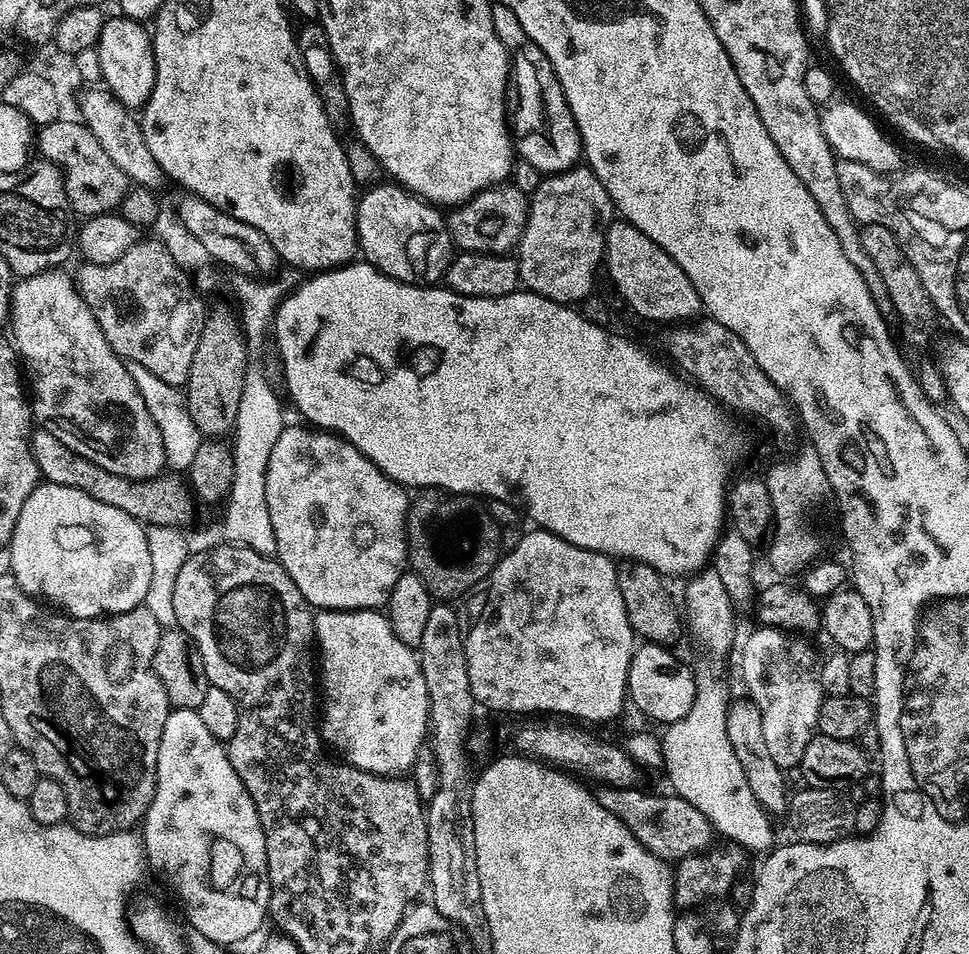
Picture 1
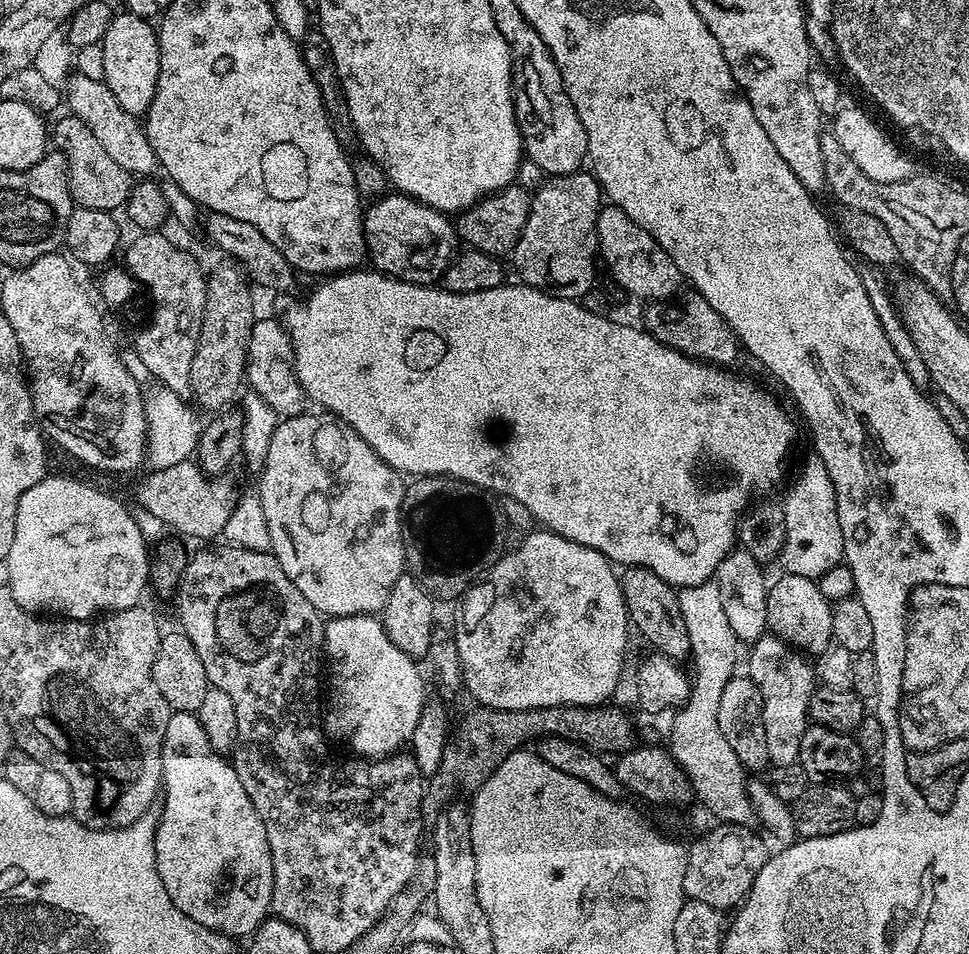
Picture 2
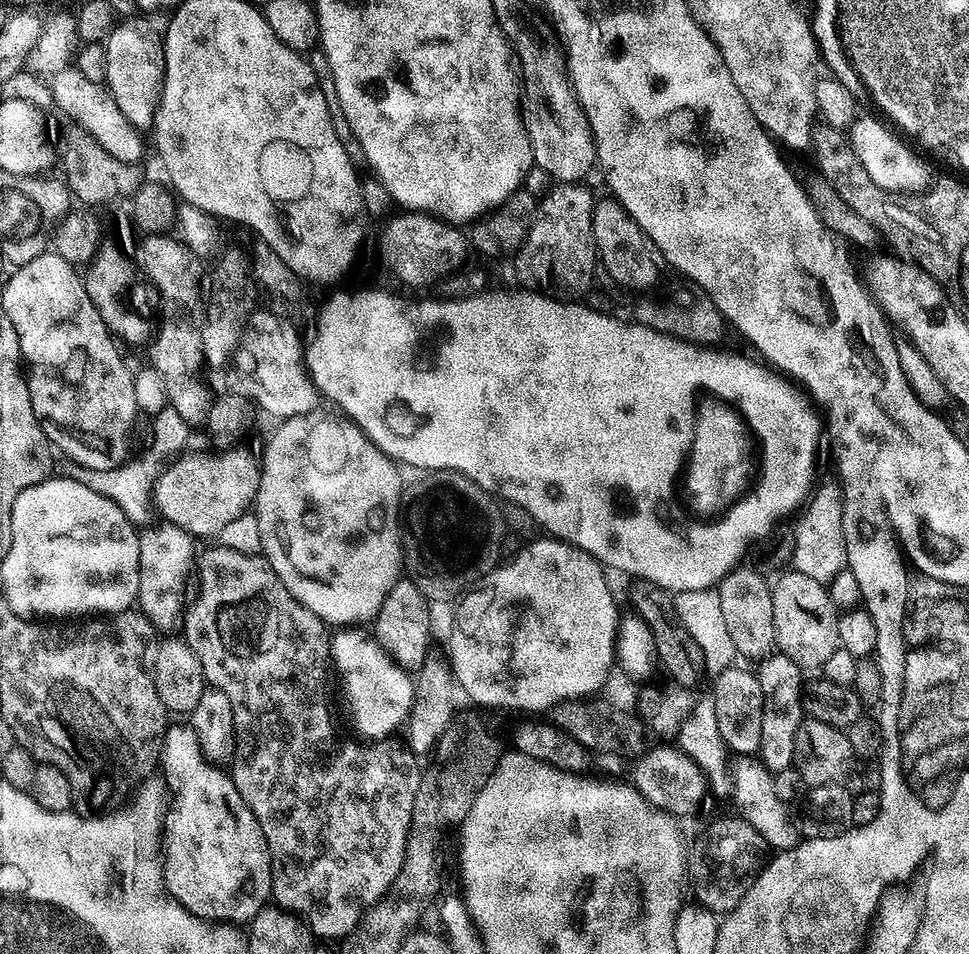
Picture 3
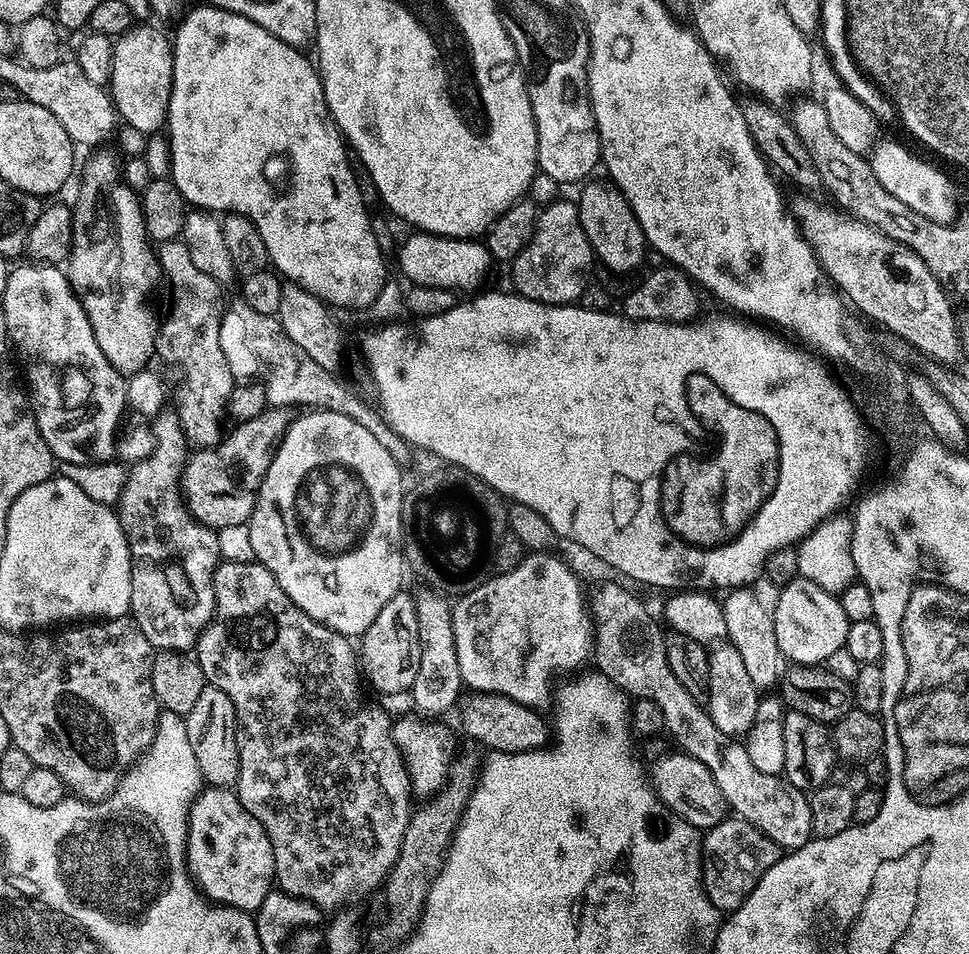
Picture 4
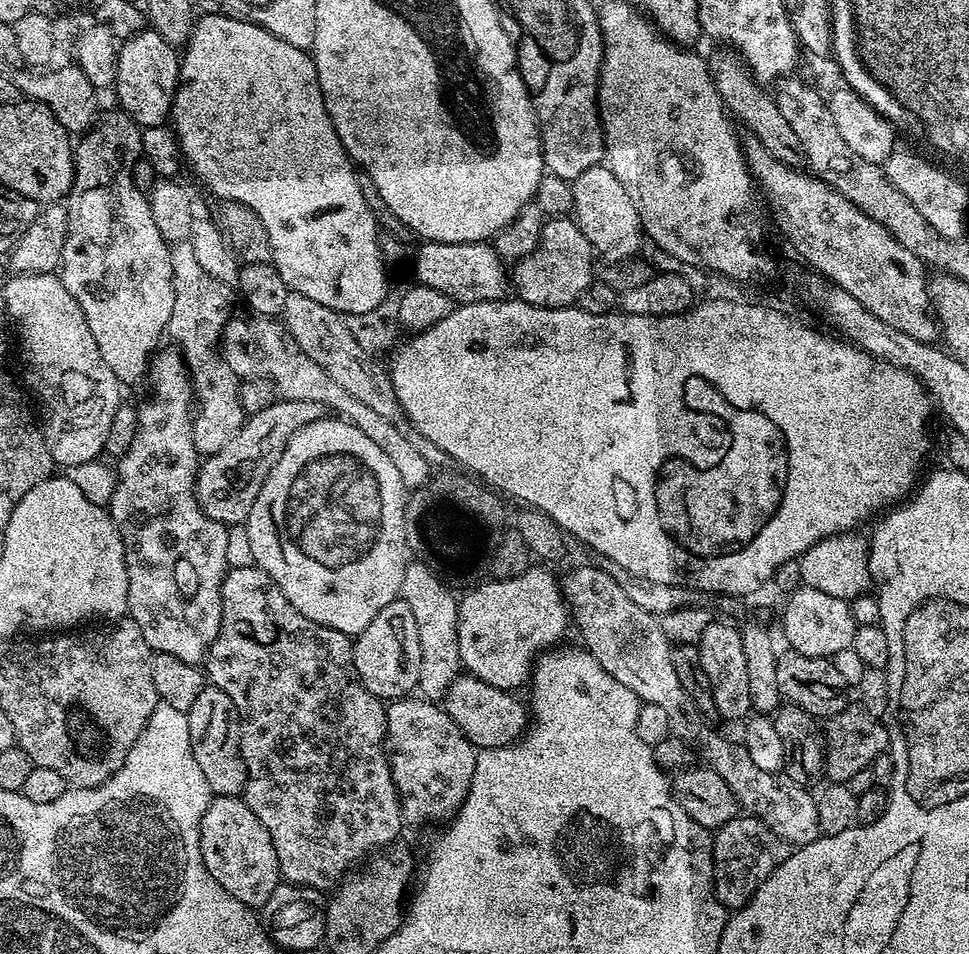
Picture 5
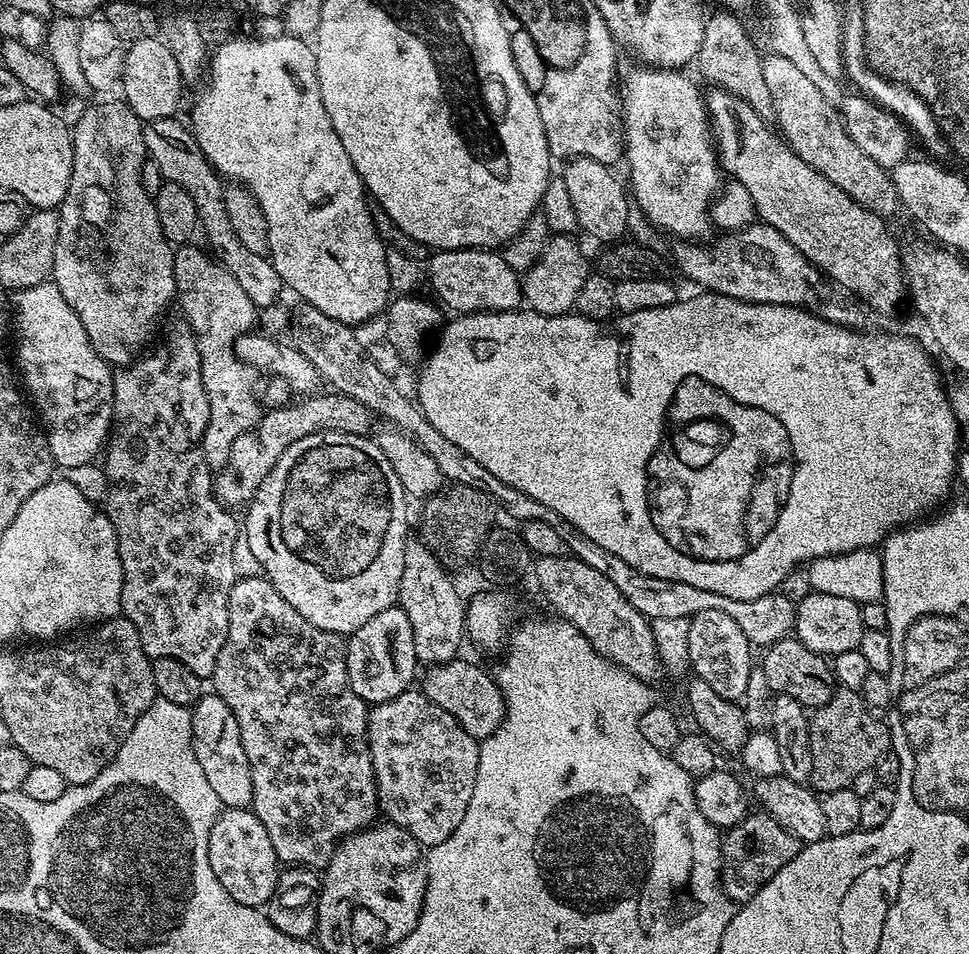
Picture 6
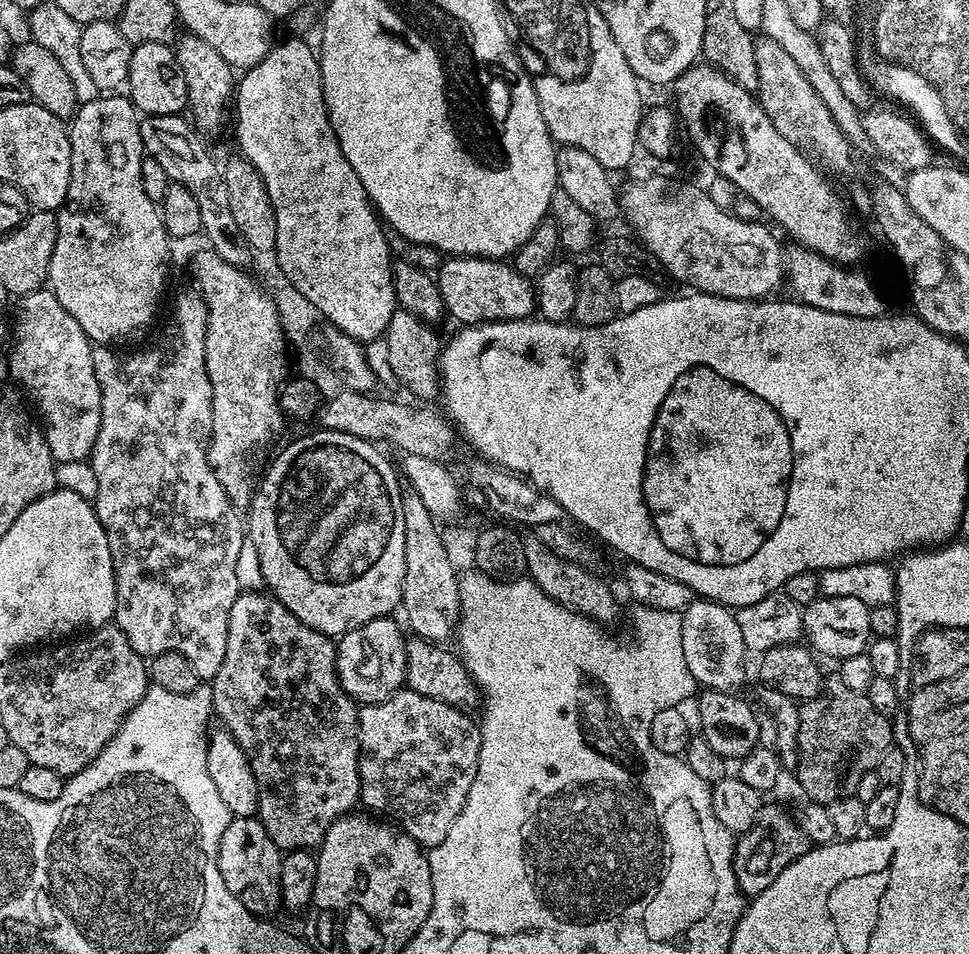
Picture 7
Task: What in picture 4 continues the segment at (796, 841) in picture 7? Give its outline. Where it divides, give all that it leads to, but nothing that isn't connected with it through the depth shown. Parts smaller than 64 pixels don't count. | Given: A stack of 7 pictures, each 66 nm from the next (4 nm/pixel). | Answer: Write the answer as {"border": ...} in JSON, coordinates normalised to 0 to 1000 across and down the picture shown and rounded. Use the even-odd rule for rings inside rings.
{"border":[[[748,857],[730,869],[724,876],[722,911],[733,945],[745,958],[762,954],[774,933],[782,929],[782,920],[786,920],[786,916],[791,916],[791,912],[795,912],[806,896],[807,890],[770,860]]]}

